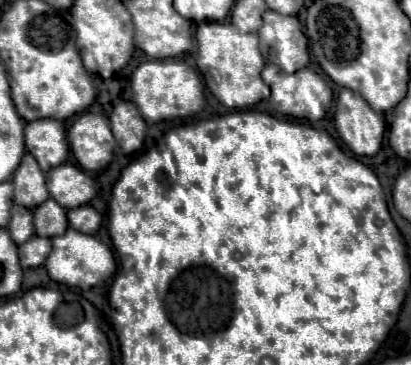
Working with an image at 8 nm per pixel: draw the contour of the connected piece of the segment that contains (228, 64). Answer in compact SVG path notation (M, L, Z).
M203 22L197 28L199 60L207 88L229 108L247 108L269 98L269 86L261 80L265 60L259 52L257 34L241 34L227 22Z

